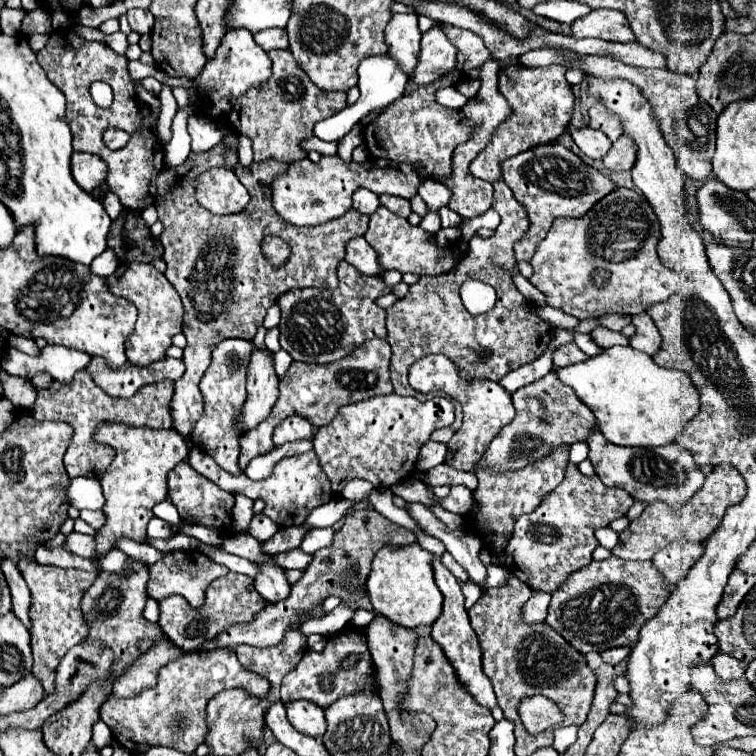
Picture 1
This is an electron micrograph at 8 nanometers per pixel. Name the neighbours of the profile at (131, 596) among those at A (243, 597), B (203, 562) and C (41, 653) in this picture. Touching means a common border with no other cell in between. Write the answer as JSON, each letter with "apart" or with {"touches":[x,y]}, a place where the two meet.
{"A":{"touches":[160,629]},"B":{"touches":[147,582]},"C":{"touches":[81,609]}}

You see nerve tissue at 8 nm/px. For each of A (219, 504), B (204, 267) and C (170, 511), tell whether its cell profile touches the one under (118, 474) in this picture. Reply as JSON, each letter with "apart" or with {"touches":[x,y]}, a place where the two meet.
{"A":{"touches":[167,476]},"B":{"touches":[181,436]},"C":{"touches":[156,504]}}

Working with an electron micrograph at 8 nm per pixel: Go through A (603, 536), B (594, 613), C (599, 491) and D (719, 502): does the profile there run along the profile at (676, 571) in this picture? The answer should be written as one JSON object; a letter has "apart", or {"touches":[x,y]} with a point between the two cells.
{"A":"apart","B":{"touches":[659,574]},"C":"apart","D":{"touches":[679,542]}}

